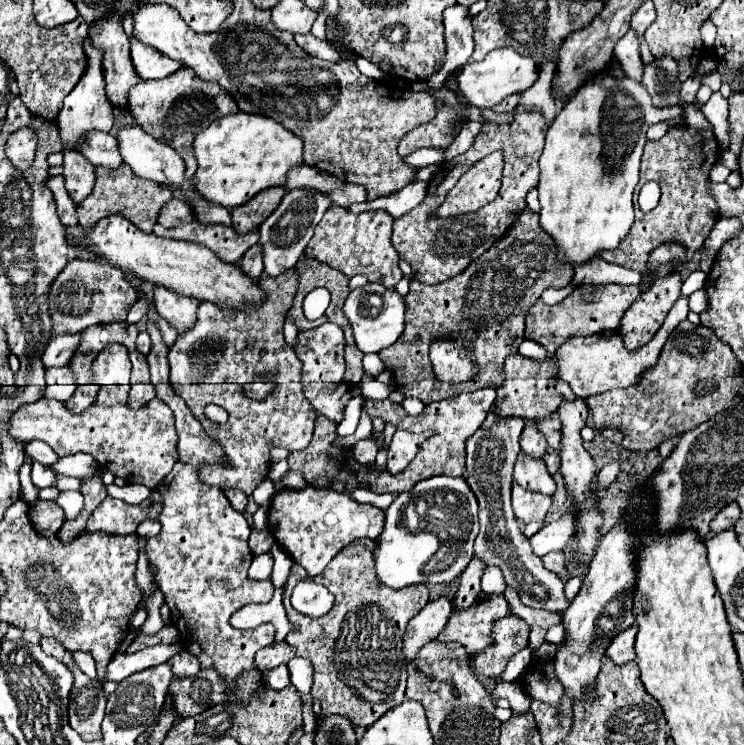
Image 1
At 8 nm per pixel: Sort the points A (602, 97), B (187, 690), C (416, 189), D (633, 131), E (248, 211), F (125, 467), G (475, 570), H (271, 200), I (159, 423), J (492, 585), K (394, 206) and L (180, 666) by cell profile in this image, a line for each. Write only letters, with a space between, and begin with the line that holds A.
A D
B
C K
E H
F I
G
J
L

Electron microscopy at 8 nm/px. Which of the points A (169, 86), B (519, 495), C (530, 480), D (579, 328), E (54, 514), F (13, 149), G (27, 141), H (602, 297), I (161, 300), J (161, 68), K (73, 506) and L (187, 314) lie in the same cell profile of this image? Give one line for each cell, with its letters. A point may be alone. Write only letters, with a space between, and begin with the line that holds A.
A
B
C
D H
E
F G
I L
J
K

